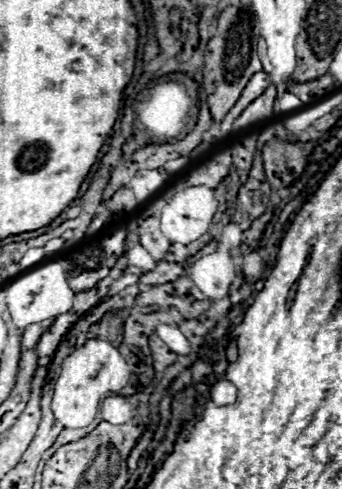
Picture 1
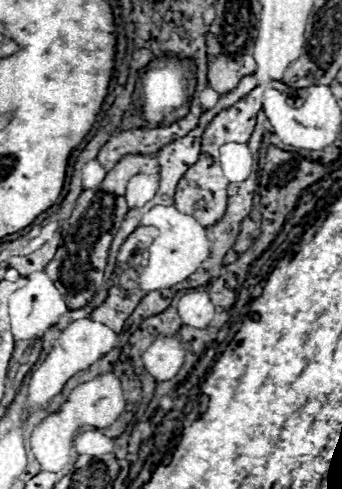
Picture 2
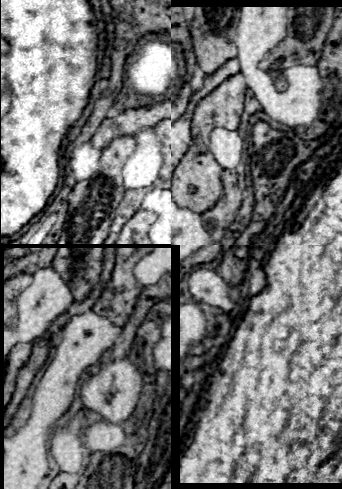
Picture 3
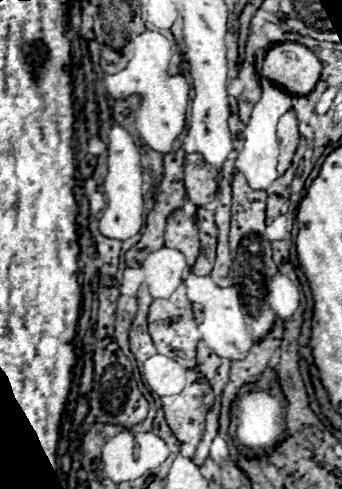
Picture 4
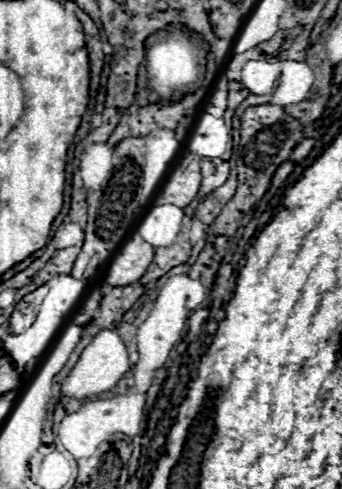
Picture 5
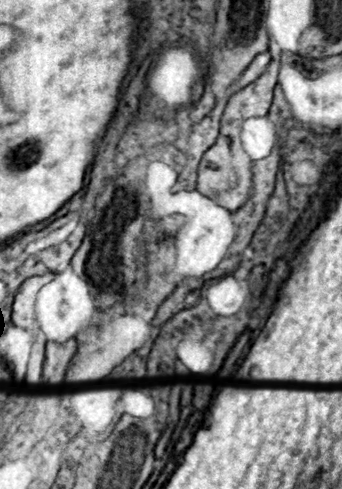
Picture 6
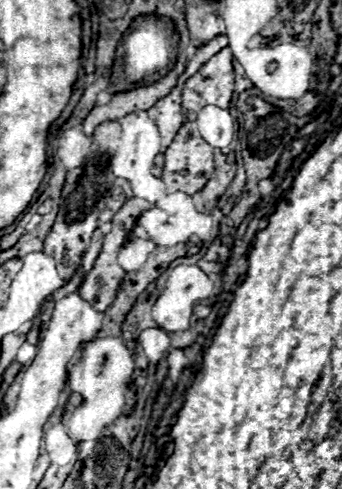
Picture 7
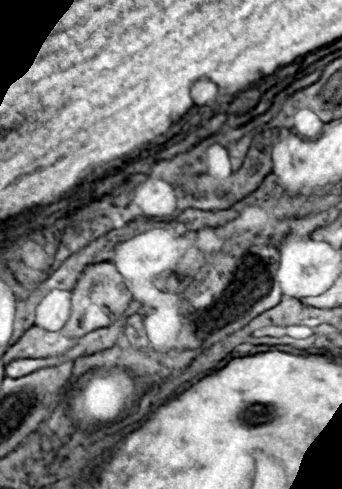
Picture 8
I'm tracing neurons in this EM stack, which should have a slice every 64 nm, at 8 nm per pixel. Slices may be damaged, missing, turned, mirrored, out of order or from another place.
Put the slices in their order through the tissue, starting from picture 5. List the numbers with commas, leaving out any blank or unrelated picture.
5, 4, 7, 3, 2, 6, 8, 1

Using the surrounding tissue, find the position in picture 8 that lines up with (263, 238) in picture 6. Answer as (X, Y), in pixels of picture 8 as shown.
(100, 224)

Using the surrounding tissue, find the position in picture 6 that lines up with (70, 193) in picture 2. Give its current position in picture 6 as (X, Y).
(92, 182)

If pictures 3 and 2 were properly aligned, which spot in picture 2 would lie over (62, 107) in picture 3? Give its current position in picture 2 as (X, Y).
(72, 114)

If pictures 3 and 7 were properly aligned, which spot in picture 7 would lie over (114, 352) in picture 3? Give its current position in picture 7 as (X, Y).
(104, 338)

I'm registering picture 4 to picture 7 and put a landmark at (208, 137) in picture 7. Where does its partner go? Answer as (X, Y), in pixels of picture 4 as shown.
(164, 360)

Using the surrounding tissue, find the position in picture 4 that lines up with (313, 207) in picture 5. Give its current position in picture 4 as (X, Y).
(47, 359)

